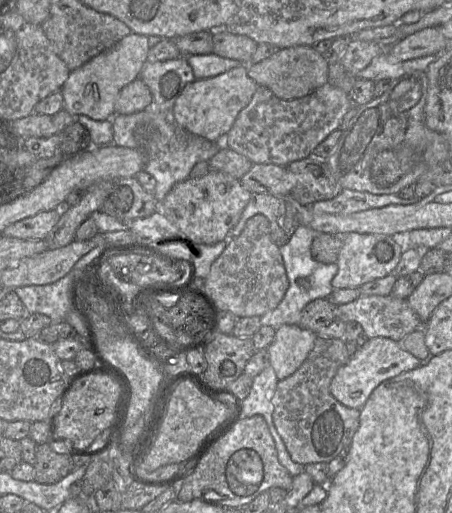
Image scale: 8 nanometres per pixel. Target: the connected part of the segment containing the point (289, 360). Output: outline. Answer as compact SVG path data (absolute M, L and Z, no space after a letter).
M282 325L267 347L269 364L279 381L292 375L314 347L316 333L299 325Z

